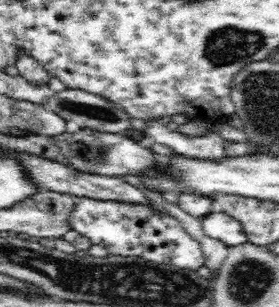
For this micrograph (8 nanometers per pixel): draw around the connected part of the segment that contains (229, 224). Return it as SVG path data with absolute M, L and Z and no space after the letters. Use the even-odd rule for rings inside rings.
M218 208L201 217L201 226L209 238L220 240L230 247L247 243L241 223Z

